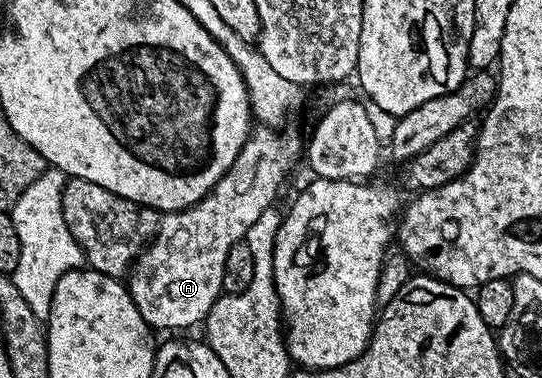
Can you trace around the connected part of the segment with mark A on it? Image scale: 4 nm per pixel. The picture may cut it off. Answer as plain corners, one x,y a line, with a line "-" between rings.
256,126
241,149
237,161
233,161
233,165
221,177
221,181
217,181
215,188
204,199
197,201
192,207
164,214
160,218
155,238
148,242
129,272
131,299
148,327
156,332
179,333
182,332
179,331
182,327
191,327
194,323
202,324
206,320
212,305
218,301
223,291
225,257
229,254
229,249
246,236
253,221
257,221
257,217
261,217
265,209
273,206
287,170
298,155
300,158
301,139
299,143
297,136
282,133
282,130
268,126

